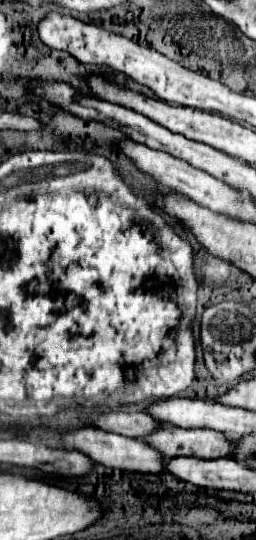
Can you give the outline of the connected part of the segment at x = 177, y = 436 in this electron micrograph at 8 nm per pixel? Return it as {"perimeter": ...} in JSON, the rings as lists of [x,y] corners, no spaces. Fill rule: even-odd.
{"perimeter":[[[164,426],[164,430],[156,430],[156,434],[150,434],[148,444],[156,446],[162,454],[176,458],[176,456],[196,456],[196,458],[232,458],[234,456],[234,442],[228,440],[226,434],[208,430],[208,428],[176,428],[176,426]]]}

